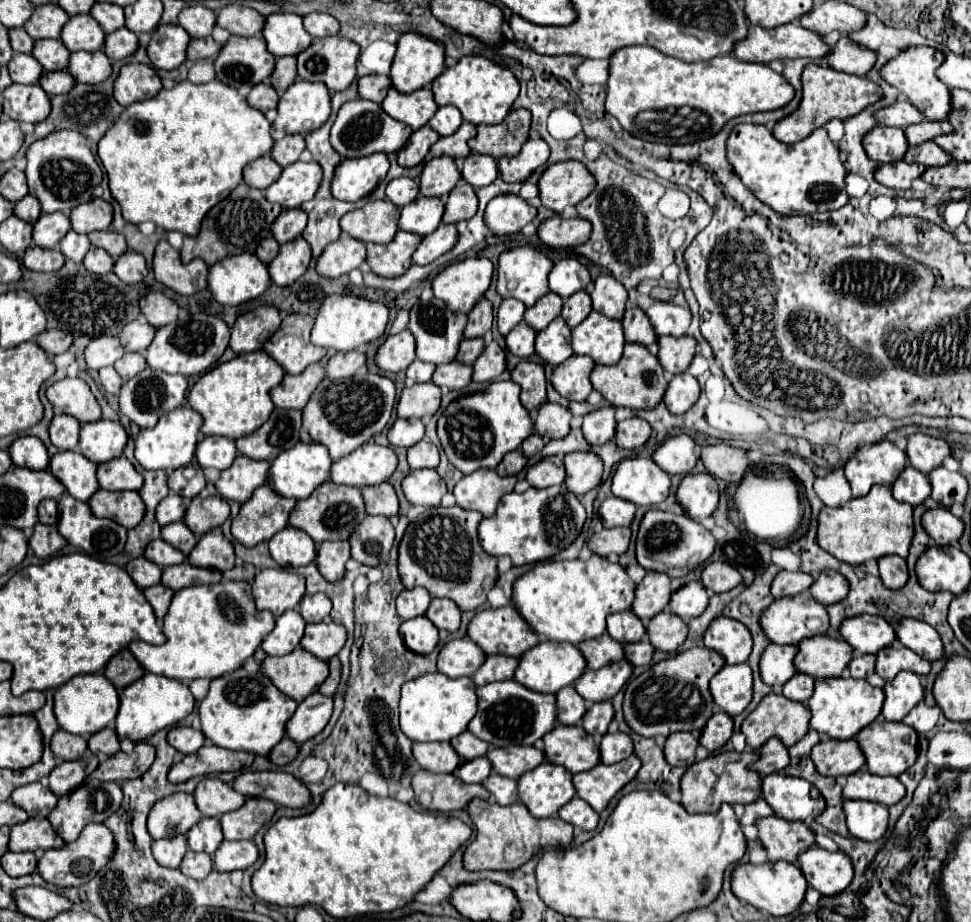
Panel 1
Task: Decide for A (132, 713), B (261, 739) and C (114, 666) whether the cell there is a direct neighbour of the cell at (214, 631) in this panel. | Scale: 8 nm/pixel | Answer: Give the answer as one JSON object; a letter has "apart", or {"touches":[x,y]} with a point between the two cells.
{"A":{"touches":[171,678]},"B":{"touches":[226,673]},"C":{"touches":[136,659]}}

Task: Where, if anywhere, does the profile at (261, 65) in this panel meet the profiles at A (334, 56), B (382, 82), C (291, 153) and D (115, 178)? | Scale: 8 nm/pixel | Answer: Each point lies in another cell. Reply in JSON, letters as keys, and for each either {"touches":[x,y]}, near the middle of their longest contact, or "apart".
{"A":"apart","B":"apart","C":"apart","D":{"touches":[223,82]}}

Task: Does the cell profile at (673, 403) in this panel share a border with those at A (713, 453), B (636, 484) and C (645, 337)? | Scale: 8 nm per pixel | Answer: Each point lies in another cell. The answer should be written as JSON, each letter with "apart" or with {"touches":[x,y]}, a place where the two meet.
{"A":"apart","B":"apart","C":"apart"}

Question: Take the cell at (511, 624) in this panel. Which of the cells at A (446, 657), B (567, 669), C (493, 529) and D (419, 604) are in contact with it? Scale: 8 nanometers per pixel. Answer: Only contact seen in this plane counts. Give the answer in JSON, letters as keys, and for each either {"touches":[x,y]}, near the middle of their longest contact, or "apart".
{"A":{"touches":[477,644]},"B":{"touches":[530,648]},"C":"apart","D":"apart"}

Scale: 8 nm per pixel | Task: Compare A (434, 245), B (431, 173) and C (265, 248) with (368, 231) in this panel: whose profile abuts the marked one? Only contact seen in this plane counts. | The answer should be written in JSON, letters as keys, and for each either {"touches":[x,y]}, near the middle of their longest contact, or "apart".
{"A":"apart","B":"apart","C":"apart"}

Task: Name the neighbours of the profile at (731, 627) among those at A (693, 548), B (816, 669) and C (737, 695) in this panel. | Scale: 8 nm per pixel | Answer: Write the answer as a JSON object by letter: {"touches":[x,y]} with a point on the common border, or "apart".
{"A":"apart","B":"apart","C":{"touches":[736,663]}}

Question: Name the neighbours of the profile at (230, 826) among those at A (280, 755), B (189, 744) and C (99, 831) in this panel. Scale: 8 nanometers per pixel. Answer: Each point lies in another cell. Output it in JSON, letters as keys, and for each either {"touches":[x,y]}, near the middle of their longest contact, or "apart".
{"A":"apart","B":"apart","C":"apart"}

